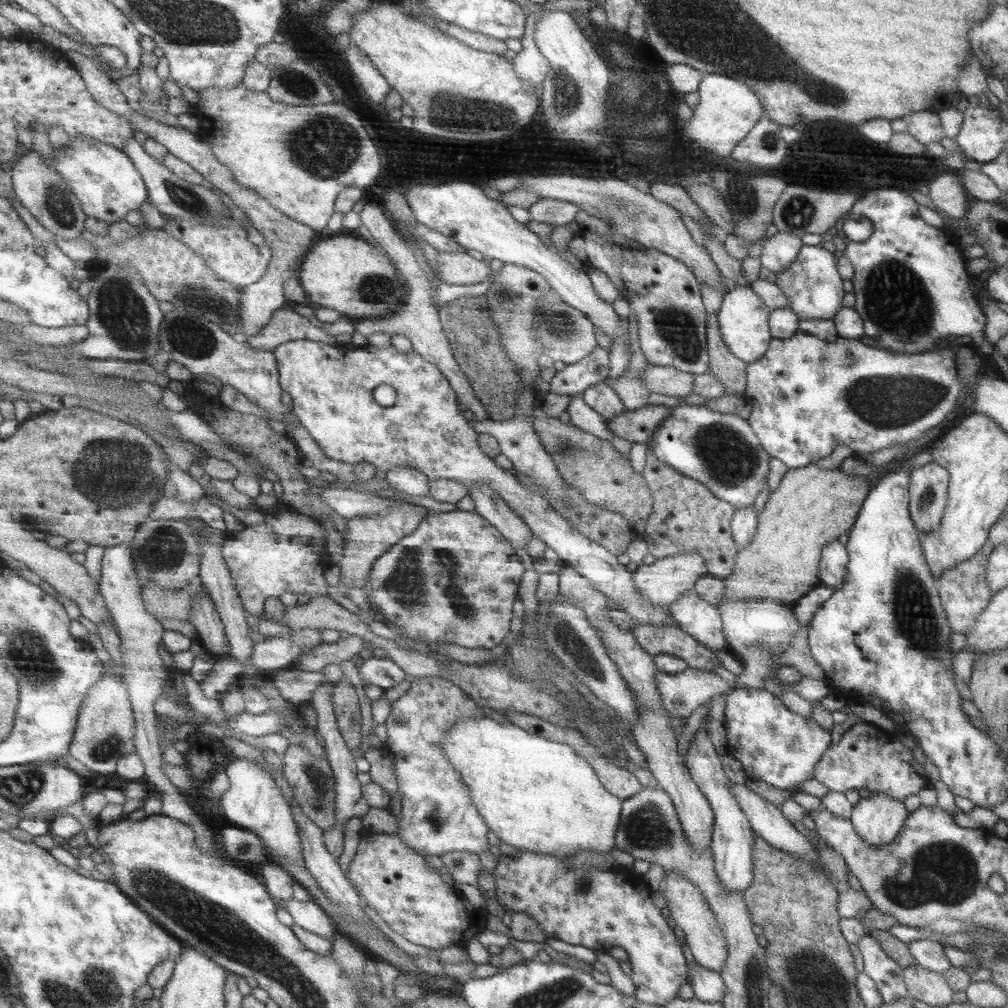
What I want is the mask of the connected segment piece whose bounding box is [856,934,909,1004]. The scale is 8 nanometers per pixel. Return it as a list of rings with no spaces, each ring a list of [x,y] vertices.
[[[863,935],[856,946],[863,961],[862,972],[875,984],[882,1003],[890,1004],[909,996],[902,978],[904,969],[885,955],[871,935]]]

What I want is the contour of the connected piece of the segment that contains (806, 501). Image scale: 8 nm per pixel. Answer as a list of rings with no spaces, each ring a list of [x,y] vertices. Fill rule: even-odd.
[[[809,463],[807,467],[790,469],[784,476],[781,478],[777,489],[774,492],[769,493],[769,498],[765,502],[765,507],[757,515],[757,525],[756,525],[756,535],[753,536],[753,539],[747,544],[744,548],[737,551],[735,555],[735,567],[733,567],[733,572],[722,578],[723,582],[723,596],[721,596],[721,603],[731,603],[731,602],[748,602],[748,600],[753,599],[772,599],[778,602],[781,605],[792,606],[794,602],[802,598],[807,592],[810,592],[815,586],[819,584],[818,579],[818,570],[819,570],[819,561],[821,560],[821,549],[827,542],[832,542],[837,540],[839,535],[847,533],[855,523],[855,517],[862,506],[865,496],[869,493],[869,490],[875,482],[875,480],[866,479],[866,476],[850,476],[842,472],[838,468],[833,468],[832,470],[822,469],[821,466],[817,463]]]

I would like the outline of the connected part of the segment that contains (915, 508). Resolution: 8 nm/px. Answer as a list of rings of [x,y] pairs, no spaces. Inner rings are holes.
[[[935,462],[910,472],[908,512],[920,536],[936,530],[939,525],[947,503],[947,486],[947,470]]]

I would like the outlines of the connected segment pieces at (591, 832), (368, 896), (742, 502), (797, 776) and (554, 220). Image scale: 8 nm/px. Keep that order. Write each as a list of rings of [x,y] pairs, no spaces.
[[[467,718],[447,731],[442,750],[463,774],[490,830],[515,849],[567,858],[579,850],[599,854],[615,848],[622,800],[605,790],[573,746],[533,736],[513,723]]]
[[[366,831],[360,840],[358,853],[351,861],[348,877],[357,887],[368,906],[372,907],[393,931],[411,943],[441,951],[455,944],[464,945],[472,938],[477,939],[478,934],[485,930],[487,921],[483,910],[468,903],[469,900],[465,898],[463,892],[455,888],[451,882],[445,882],[441,872],[427,860],[426,855],[421,855],[417,850],[413,850],[405,842],[405,838],[401,838],[398,833]]]
[[[678,404],[669,410],[646,446],[657,461],[701,482],[718,500],[737,508],[751,506],[766,485],[769,454],[759,444],[749,423],[735,413],[712,411],[703,405]]]
[[[736,688],[727,692],[725,699],[724,730],[727,739],[727,754],[741,762],[747,781],[761,780],[781,790],[795,790],[801,782],[813,776],[813,769],[830,744],[830,731],[822,729],[811,717],[791,712],[779,697],[766,689]]]
[[[544,198],[531,205],[531,217],[537,222],[563,227],[573,222],[579,214],[579,206],[573,202]]]

